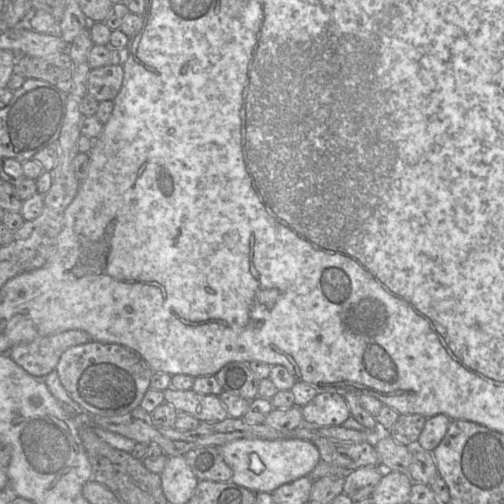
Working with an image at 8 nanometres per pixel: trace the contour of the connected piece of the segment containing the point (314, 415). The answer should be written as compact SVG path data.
M337 389L321 391L301 411L304 424L311 427L340 426L351 414L343 392Z

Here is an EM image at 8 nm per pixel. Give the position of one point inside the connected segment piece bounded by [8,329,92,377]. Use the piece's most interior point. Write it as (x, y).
(39, 357)

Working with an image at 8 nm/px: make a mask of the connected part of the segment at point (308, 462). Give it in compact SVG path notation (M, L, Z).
M242 438L218 447L224 461L233 471L231 481L254 493L271 493L283 484L307 476L321 460L319 450L313 443L296 438L277 440Z

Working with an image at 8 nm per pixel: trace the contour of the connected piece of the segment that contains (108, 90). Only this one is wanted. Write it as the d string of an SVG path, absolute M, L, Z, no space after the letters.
M107 65L91 69L88 75L87 91L98 102L114 100L118 95L124 78L121 65Z

